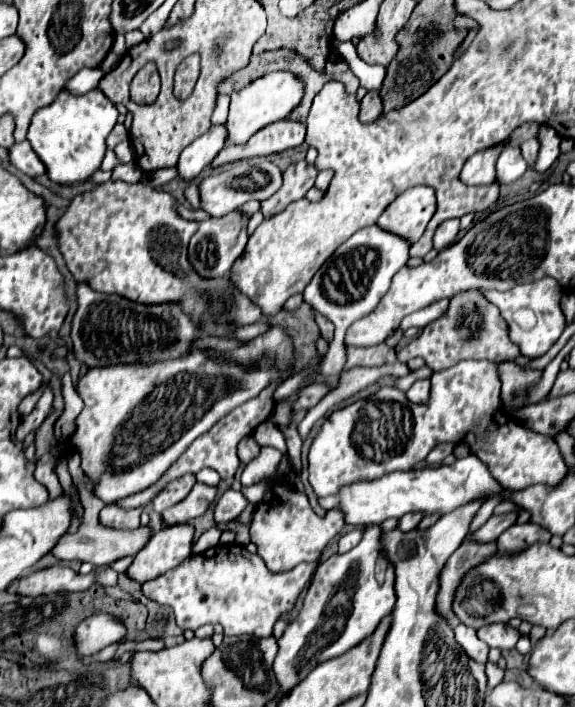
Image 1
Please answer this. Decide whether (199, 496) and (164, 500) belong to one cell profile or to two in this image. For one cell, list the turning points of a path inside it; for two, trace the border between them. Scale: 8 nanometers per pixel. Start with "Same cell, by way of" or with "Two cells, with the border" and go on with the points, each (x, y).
Two cells, with the border (161, 514), (166, 509), (182, 501), (182, 499), (185, 499), (197, 482)

